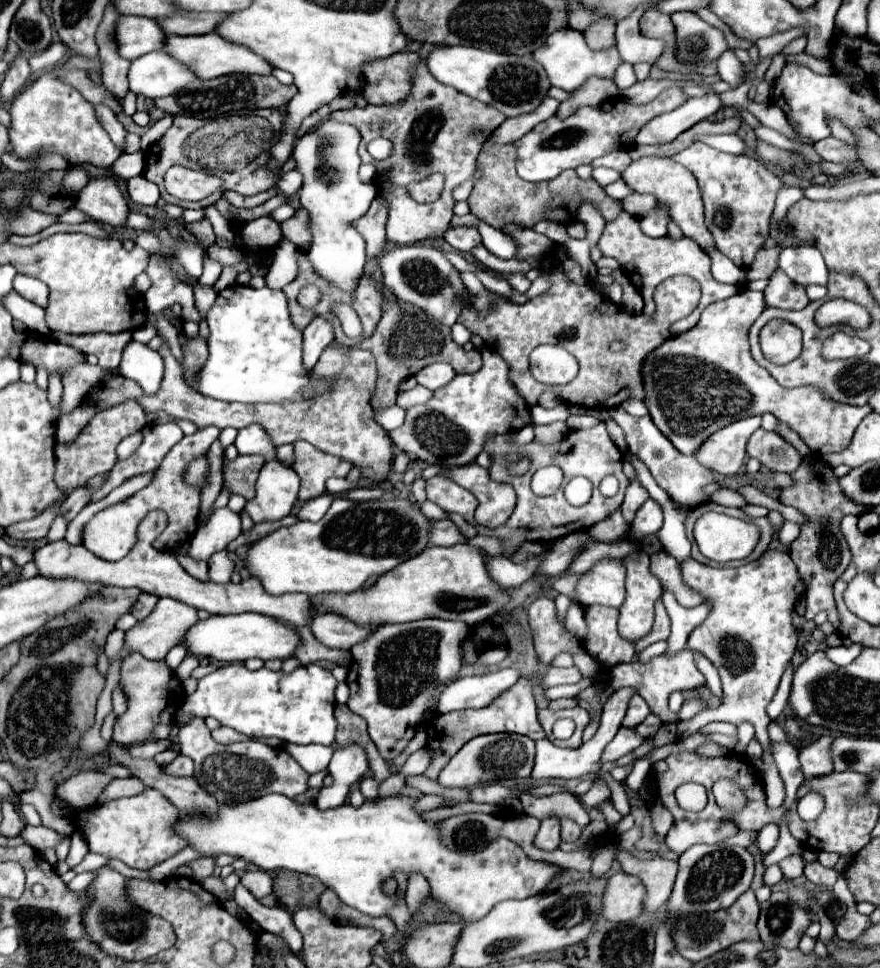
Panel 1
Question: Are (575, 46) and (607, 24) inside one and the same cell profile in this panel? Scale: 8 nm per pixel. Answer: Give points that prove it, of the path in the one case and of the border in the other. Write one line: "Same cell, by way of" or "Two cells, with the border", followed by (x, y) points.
Two cells, with the border (584, 32), (586, 42), (592, 48), (594, 48), (594, 50), (603, 50), (604, 48), (612, 47), (612, 44), (616, 44)

